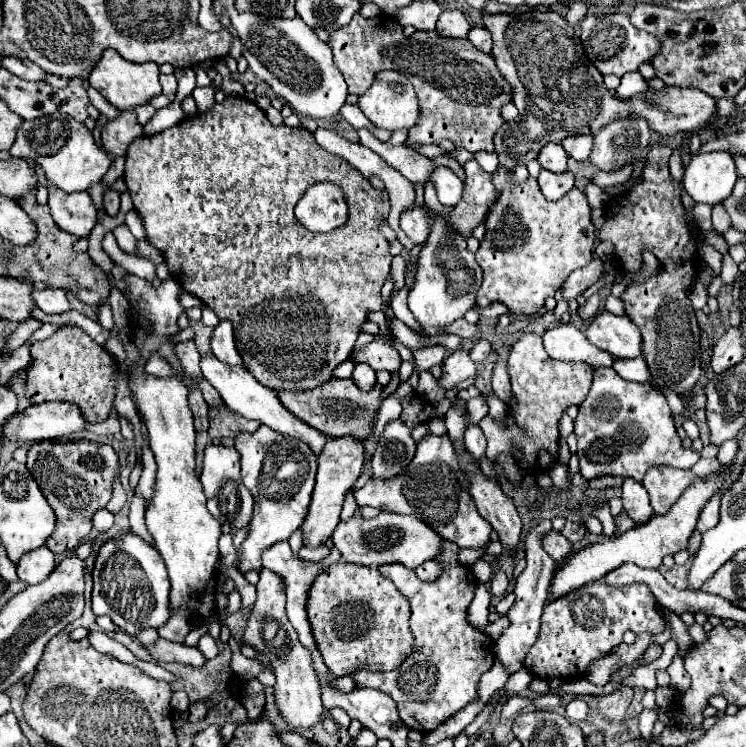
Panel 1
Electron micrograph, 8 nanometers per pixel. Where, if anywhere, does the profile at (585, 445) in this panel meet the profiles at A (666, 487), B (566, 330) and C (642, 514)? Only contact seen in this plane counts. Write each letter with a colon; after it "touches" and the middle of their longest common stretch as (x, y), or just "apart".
A: touches (663, 464)
B: touches (602, 366)
C: touches (633, 479)

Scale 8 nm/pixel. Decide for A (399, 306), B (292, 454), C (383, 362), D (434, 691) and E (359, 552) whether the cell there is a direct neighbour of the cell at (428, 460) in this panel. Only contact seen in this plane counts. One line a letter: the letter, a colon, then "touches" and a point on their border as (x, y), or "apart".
A: apart
B: apart
C: apart
D: touches (453, 543)
E: touches (419, 519)

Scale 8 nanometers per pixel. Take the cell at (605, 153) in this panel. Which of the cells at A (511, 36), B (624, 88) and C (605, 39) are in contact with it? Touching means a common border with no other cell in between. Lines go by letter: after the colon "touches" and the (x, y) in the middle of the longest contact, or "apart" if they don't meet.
A: touches (626, 118)
B: apart
C: apart

